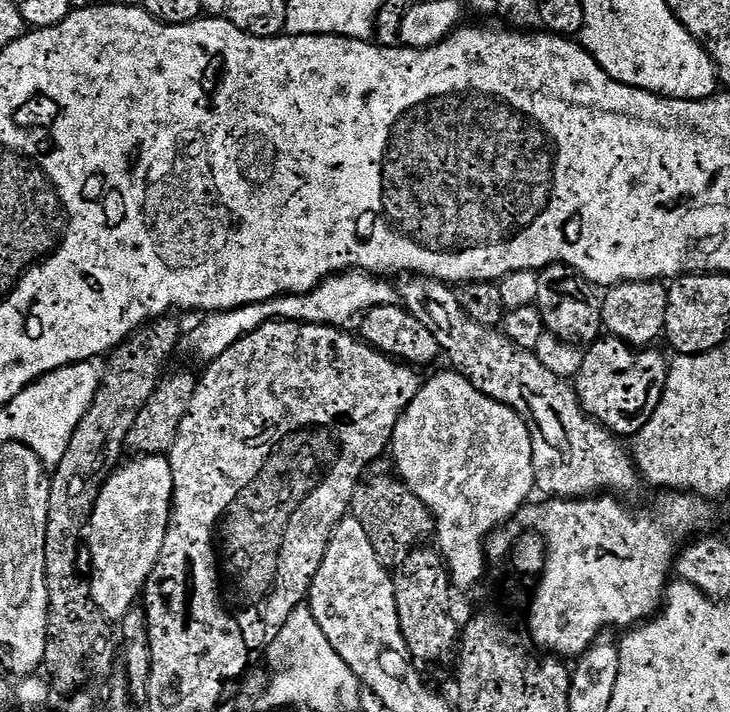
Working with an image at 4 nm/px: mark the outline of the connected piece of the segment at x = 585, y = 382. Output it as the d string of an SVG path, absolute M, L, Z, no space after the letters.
M608 334L591 341L587 348L592 352L592 356L583 353L588 364L578 364L575 369L575 399L584 396L584 400L588 400L588 408L592 408L592 417L594 413L600 412L596 420L604 416L604 412L612 412L612 408L616 408L616 412L620 412L620 408L628 408L631 417L635 417L645 407L650 388L648 384L644 385L644 372L640 369L639 358L632 353L635 352L633 345Z

